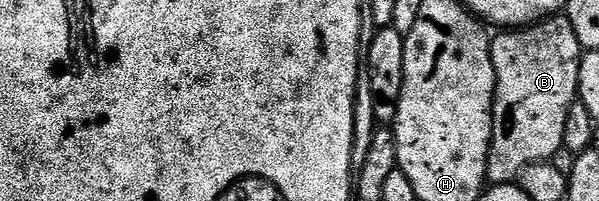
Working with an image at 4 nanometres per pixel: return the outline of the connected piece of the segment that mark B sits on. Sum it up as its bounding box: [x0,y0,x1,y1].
[487,16,583,184]

